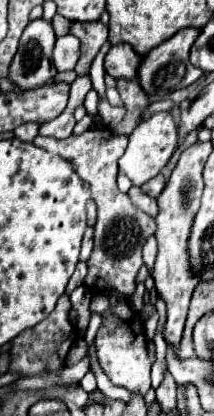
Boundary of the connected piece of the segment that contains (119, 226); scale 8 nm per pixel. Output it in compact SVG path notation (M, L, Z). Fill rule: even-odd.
M103 127L103 129L87 129L81 135L73 133L67 139L37 135L33 139L33 145L71 161L77 175L91 185L91 197L97 203L97 223L95 223L95 247L87 261L89 273L85 277L85 285L93 287L95 291L113 287L121 295L127 295L127 299L131 299L137 287L139 267L143 265L141 247L145 243L145 237L155 233L155 219L139 211L131 203L129 195L117 189L117 161L125 153L127 141L129 137L113 133L109 127Z

